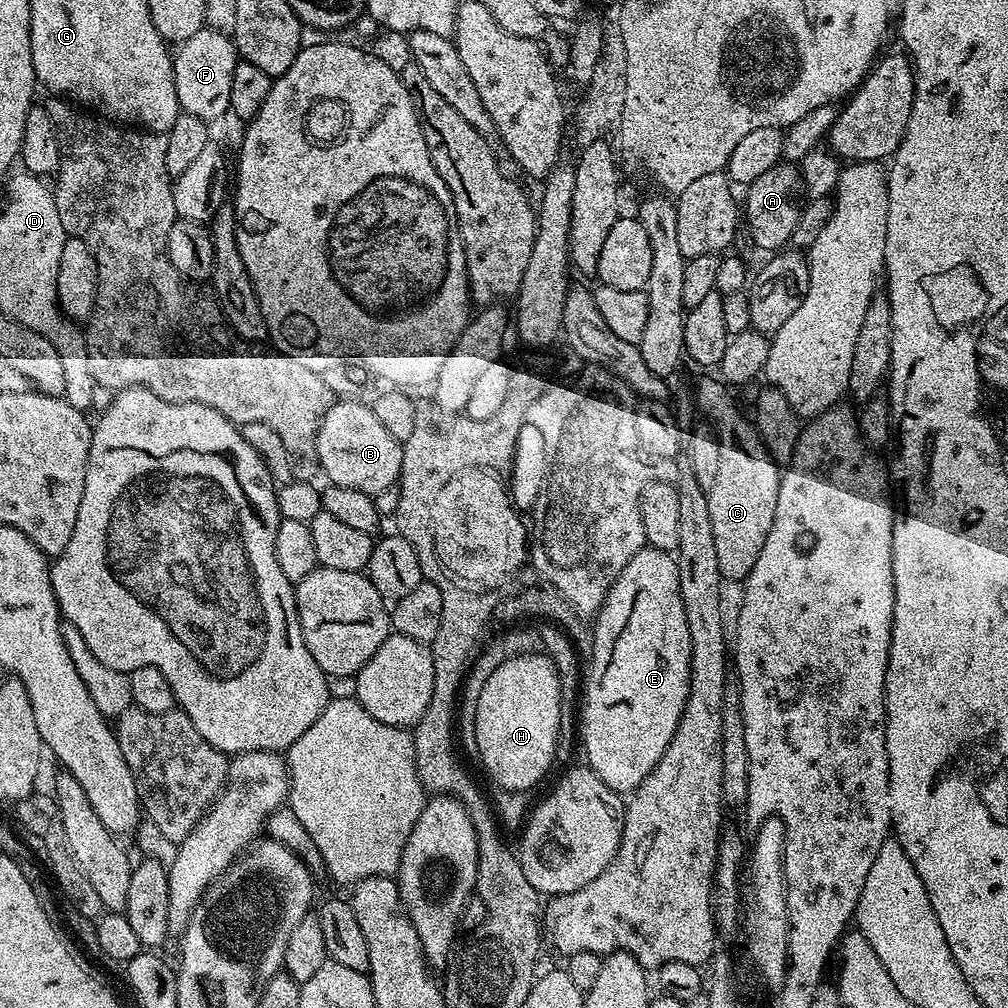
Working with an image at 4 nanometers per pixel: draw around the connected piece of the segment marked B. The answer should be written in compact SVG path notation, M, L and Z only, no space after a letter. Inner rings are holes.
M340 398L326 410L316 435L316 460L331 483L350 486L350 490L362 490L362 494L374 498L399 481L404 445L390 438L381 420L374 415L371 403L360 402L356 398Z

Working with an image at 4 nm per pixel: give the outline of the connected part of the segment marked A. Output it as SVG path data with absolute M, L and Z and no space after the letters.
M781 162L774 165L762 178L753 184L747 185L748 197L742 200L742 220L748 223L748 232L752 240L760 248L765 248L765 253L772 254L783 249L792 239L794 226L798 226L802 203L800 196L805 195L804 179L800 177L797 165Z

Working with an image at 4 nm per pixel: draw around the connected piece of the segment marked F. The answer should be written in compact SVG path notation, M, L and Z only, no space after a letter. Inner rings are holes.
M205 26L198 30L198 34L183 40L172 57L174 90L181 109L207 122L214 122L219 116L227 117L230 112L230 86L237 62L235 39L218 30Z

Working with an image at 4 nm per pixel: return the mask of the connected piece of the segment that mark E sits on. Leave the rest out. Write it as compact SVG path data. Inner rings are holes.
M646 546L646 547L645 547L645 548L644 548L644 549L642 549L642 550L641 550L641 552L639 552L639 553L638 553L638 554L634 554L634 558L630 558L630 562L626 562L626 566L625 566L625 567L624 567L624 569L623 569L623 570L622 570L622 574L618 574L618 578L617 578L617 579L616 579L616 581L615 581L615 582L614 582L614 586L613 586L613 587L612 587L612 588L611 588L611 589L610 589L610 591L608 591L608 593L607 593L607 594L606 594L606 598L605 598L605 599L604 599L604 604L603 604L603 605L602 605L602 607L601 607L601 608L600 608L600 610L599 610L599 612L597 612L597 613L595 613L595 616L594 616L594 621L595 621L595 620L596 620L596 629L594 629L594 630L593 630L593 632L592 632L592 669L590 669L590 670L589 670L589 672L588 672L588 669L587 669L587 672L586 672L586 679L585 679L585 680L584 680L584 681L583 681L583 684L582 684L582 707L581 707L581 708L580 708L580 709L579 709L579 712L578 712L578 736L579 736L579 739L580 739L580 740L581 740L581 741L582 741L582 748L583 748L583 744L584 744L584 752L585 752L585 754L586 754L586 755L588 755L588 760L586 760L586 764L587 764L587 767L589 767L589 768L591 768L591 769L592 769L592 771L593 771L593 772L596 772L596 773L597 773L597 774L598 774L598 778L602 778L602 782L606 782L606 786L610 786L610 787L611 787L611 788L612 788L612 789L614 789L614 790L615 790L615 792L618 792L618 793L621 793L621 794L631 794L631 793L633 793L633 792L635 792L635 791L636 791L636 788L637 788L637 787L638 787L638 786L639 786L639 784L641 784L641 782L643 782L643 780L645 780L645 778L646 778L646 777L647 777L647 776L649 776L649 775L650 775L650 774L651 774L651 773L652 773L652 771L653 771L653 770L654 770L654 766L658 766L658 762L659 762L659 761L660 761L660 759L661 759L661 758L662 758L662 754L666 754L666 746L670 746L670 738L674 738L674 734L675 734L675 733L676 733L676 731L677 731L677 730L678 730L678 722L679 722L679 721L680 721L680 719L681 719L681 718L682 718L682 710L683 710L683 709L684 709L684 707L685 707L685 706L686 706L686 698L687 698L687 697L688 697L688 687L689 687L689 686L690 686L690 626L686 626L686 610L685 610L685 609L684 609L684 607L683 607L683 606L682 606L682 594L681 594L681 593L680 593L680 587L679 587L679 586L678 586L678 570L677 570L677 569L676 569L676 562L675 562L675 559L673 559L673 557L672 557L672 556L671 556L671 555L669 555L669 553L666 553L666 552L663 552L663 551L662 551L662 550L658 550L658 549L657 549L657 548L650 548L650 547L647 547L647 546Z

